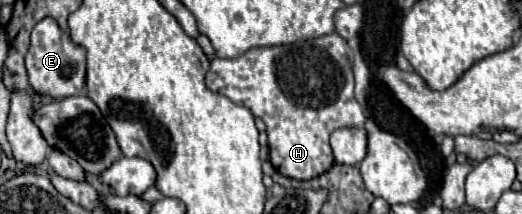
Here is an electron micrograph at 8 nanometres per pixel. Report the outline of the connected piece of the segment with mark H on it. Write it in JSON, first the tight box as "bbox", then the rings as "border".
{"bbox":[206,33,366,179],"border":[[[338,33],[298,41],[292,45],[258,47],[246,51],[236,59],[216,57],[206,73],[206,87],[238,105],[248,107],[254,117],[260,117],[266,123],[270,161],[278,173],[292,179],[314,179],[334,165],[334,155],[328,143],[330,133],[338,127],[364,127],[366,121],[364,109],[354,99],[354,75],[350,55],[352,53],[346,41]]]}

